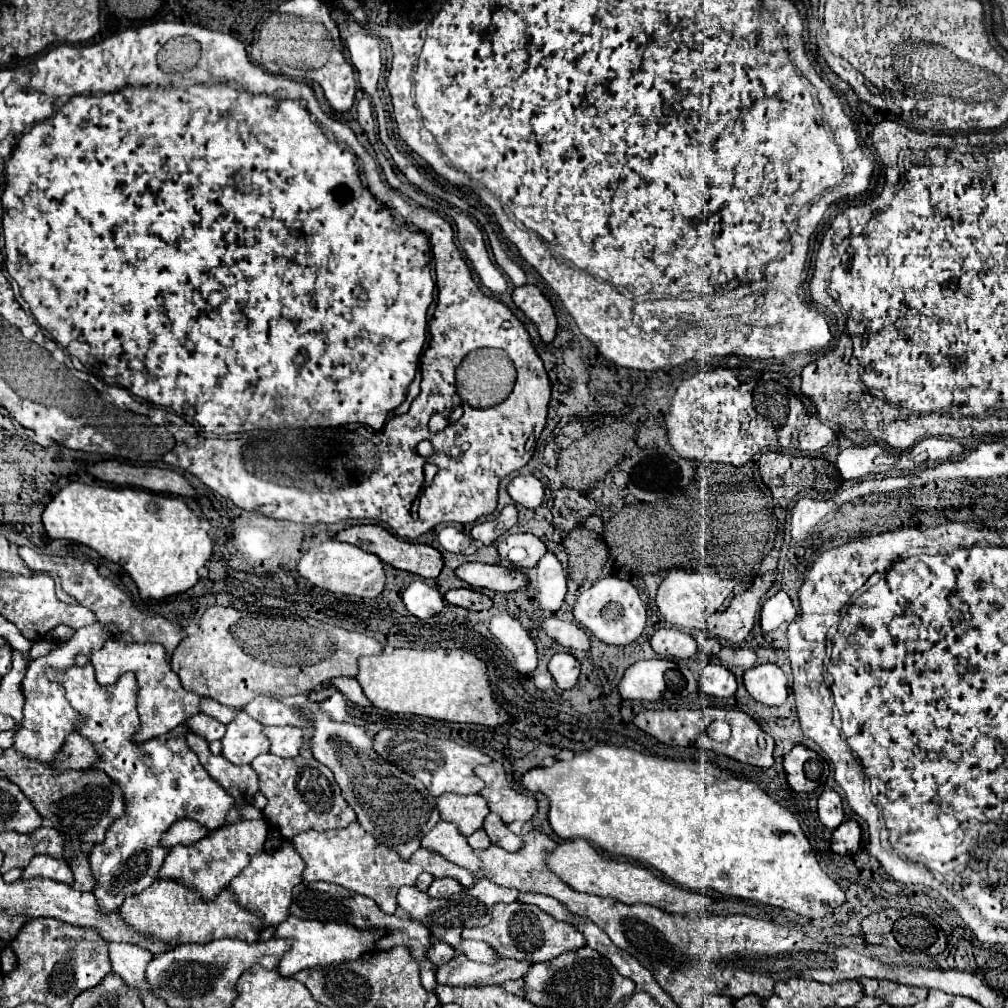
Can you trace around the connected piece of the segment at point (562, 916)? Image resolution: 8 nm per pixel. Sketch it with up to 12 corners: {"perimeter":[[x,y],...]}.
{"perimeter":[[519,892],[519,900],[539,906],[543,912],[557,920],[573,916],[569,910],[561,908],[559,902],[533,894]]}

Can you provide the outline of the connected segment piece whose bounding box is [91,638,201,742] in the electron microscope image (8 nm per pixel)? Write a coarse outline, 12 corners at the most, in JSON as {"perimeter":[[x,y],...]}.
{"perimeter":[[109,638],[91,654],[97,682],[135,672],[135,742],[185,724],[201,696],[187,692],[161,644]]}

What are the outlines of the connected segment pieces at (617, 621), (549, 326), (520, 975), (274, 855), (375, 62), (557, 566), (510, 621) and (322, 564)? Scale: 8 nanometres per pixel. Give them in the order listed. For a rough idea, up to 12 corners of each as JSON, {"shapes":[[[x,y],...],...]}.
{"shapes":[[[607,576],[573,616],[601,642],[641,636],[647,608],[629,580]],[[533,284],[519,286],[513,302],[535,322],[543,342],[553,342],[553,306]],[[459,954],[437,980],[449,986],[503,986],[523,980],[531,962],[485,966]],[[291,842],[261,852],[229,884],[265,926],[287,920],[305,862]],[[369,34],[345,40],[361,88],[379,98],[381,46]],[[547,552],[537,564],[539,606],[559,610],[567,594],[561,562]],[[493,616],[489,630],[515,656],[515,668],[537,668],[535,642],[513,616]],[[327,540],[297,570],[335,594],[377,598],[383,562],[361,548]]]}

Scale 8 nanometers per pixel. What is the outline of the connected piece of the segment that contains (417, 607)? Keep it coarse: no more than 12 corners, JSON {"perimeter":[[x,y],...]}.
{"perimeter":[[413,582],[403,592],[407,610],[425,620],[445,606],[437,588]]}

